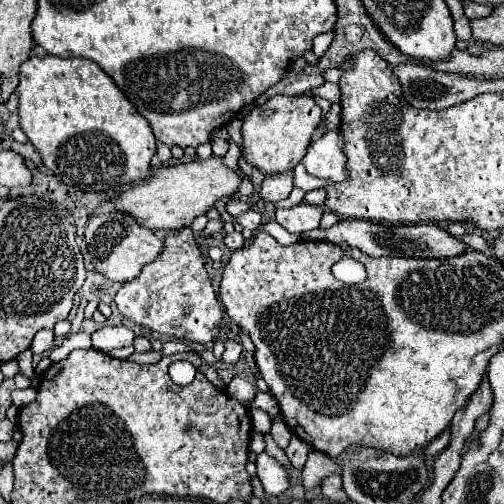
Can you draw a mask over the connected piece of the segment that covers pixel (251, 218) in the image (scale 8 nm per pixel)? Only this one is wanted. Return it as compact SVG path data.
M250 209L250 211L242 213L236 221L238 221L242 227L246 227L246 229L256 231L256 229L260 227L260 213L258 213L258 211L254 211L254 209Z

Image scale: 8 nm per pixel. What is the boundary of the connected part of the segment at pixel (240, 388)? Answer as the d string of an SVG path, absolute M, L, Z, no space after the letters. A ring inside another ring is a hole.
M233 377L227 386L227 393L241 403L247 405L256 394L255 387L244 379Z

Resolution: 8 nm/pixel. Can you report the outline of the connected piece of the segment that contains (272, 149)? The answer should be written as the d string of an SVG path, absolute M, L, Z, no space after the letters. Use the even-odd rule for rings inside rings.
M312 93L302 95L276 95L270 97L260 109L252 109L250 115L244 119L242 125L242 137L244 137L244 157L248 163L256 165L264 173L282 173L286 169L292 169L308 149L308 143L312 143L314 129L318 127L322 119L322 109L314 101Z

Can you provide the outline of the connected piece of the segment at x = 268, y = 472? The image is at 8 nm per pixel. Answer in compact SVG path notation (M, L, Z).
M266 453L258 455L256 467L258 467L258 479L262 481L264 491L270 497L278 497L290 487L290 469L280 465L276 459L268 457Z

